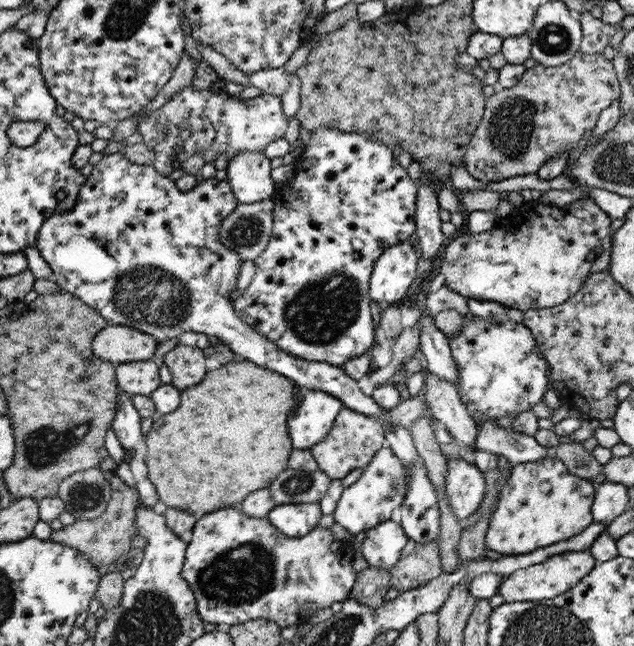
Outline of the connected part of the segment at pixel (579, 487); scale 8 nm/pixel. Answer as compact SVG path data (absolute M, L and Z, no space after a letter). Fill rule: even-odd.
M554 455L546 456L546 459L540 461L512 465L509 478L501 489L497 510L490 518L490 525L485 537L487 548L499 552L501 555L523 555L538 548L570 540L581 534L595 522L591 512L595 488L596 484L592 480L569 474L567 466ZM542 481L552 484L552 490L549 494L541 492L540 483Z

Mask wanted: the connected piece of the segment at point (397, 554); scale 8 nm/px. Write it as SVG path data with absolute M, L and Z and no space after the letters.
M387 520L366 531L361 548L362 556L370 567L390 570L400 560L402 548L406 546L408 540L409 537L400 524Z

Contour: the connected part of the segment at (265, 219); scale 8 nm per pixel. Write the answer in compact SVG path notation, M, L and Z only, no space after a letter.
M262 200L254 204L240 204L222 221L220 241L238 252L244 261L254 261L264 252L272 235L274 202Z

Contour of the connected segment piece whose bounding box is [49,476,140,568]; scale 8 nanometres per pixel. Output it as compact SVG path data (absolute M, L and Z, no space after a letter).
M118 476L110 478L108 483L110 483L112 493L104 513L93 519L76 519L76 522L63 526L61 530L53 530L49 539L57 544L68 544L72 548L79 549L94 565L103 568L126 557L132 548L132 540L139 534L136 518L140 496L137 488L126 486L124 480L120 480Z

